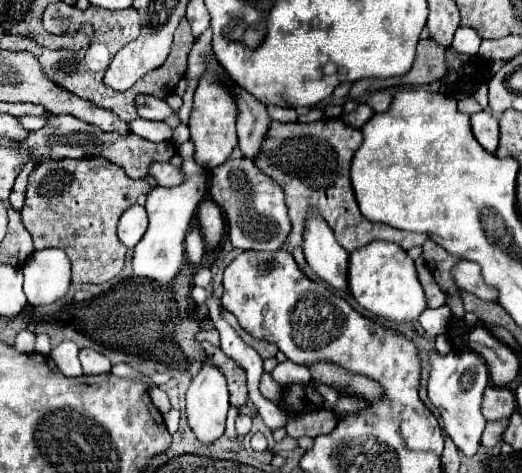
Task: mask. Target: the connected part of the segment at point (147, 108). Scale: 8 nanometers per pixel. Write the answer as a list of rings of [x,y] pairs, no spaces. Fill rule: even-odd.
[[[140,96],[136,102],[138,102],[138,114],[144,120],[166,120],[168,116],[176,114],[176,110],[172,110],[164,100],[158,98]]]

